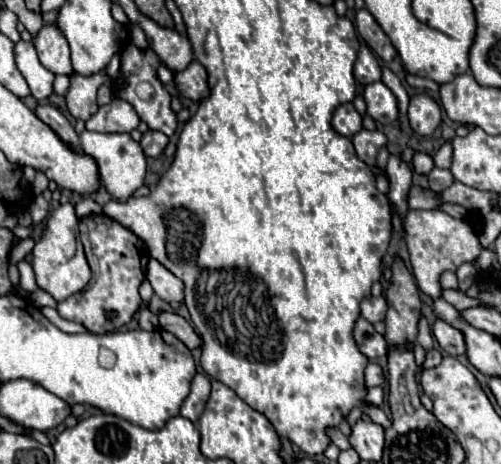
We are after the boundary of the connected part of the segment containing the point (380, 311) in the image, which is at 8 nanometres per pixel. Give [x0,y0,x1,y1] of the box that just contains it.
[360,295,386,323]

